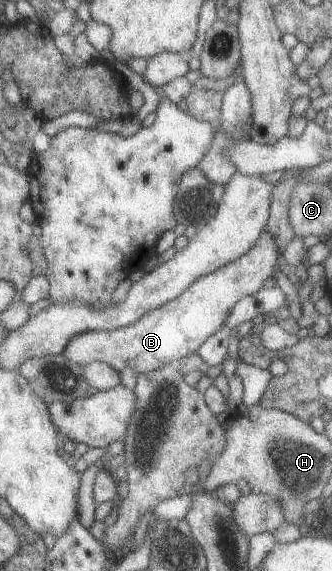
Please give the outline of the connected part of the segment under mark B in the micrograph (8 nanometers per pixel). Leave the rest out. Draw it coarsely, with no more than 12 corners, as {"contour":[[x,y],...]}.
{"contour":[[263,230],[243,255],[129,326],[61,353],[150,373],[195,353],[274,274]]}

